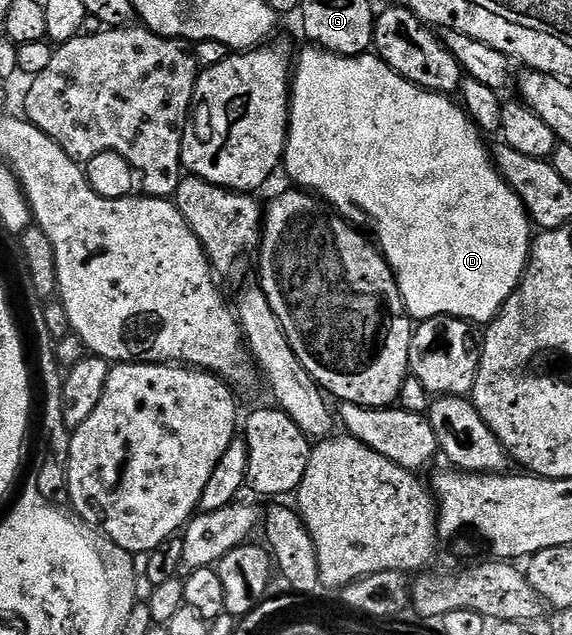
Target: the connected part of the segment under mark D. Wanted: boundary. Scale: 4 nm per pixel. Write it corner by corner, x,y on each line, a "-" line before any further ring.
306,46
298,56
298,64
292,68
290,86
290,132
286,136
284,172
295,180
299,189
305,190
330,205
339,216
359,230
365,230
376,241
382,257
394,272
406,310
415,321
431,320
437,316
455,316
471,325
489,325
498,311
518,289
526,264
530,261
532,243
532,221
524,202
512,190
512,186
498,173
491,149
486,149
483,133
461,107
453,104
449,95
430,92
408,83
396,70
392,70
377,55
337,56
335,52
324,52
317,46

